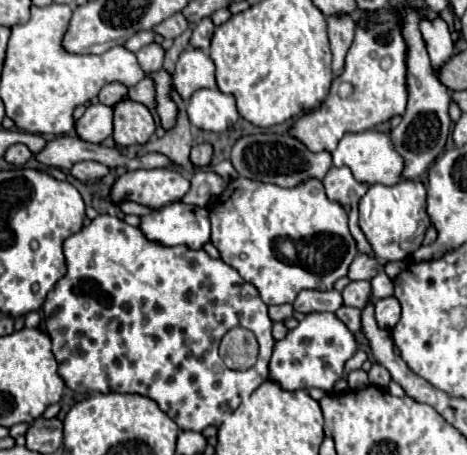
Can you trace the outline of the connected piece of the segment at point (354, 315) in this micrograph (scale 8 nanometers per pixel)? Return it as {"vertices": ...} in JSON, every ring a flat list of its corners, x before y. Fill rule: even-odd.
{"vertices":[[341,307,341,311,335,311,335,315,355,333,361,329,361,309,355,307]]}

